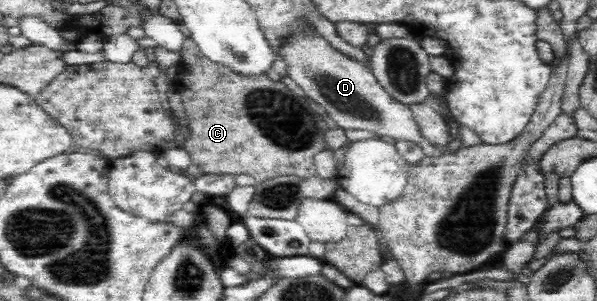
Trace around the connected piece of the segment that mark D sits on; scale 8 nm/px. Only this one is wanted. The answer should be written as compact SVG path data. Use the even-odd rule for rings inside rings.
M294 35L288 41L288 45L283 51L282 60L288 65L288 75L304 90L305 97L316 101L316 103L324 107L326 109L326 116L331 117L345 130L365 129L380 134L380 137L388 135L400 141L414 141L422 146L424 155L426 156L437 156L442 153L442 149L434 149L422 139L409 104L404 104L400 100L388 95L388 92L380 85L380 82L375 78L370 68L366 68L364 65L333 51L319 37L314 37L313 35L304 35L304 37Z

